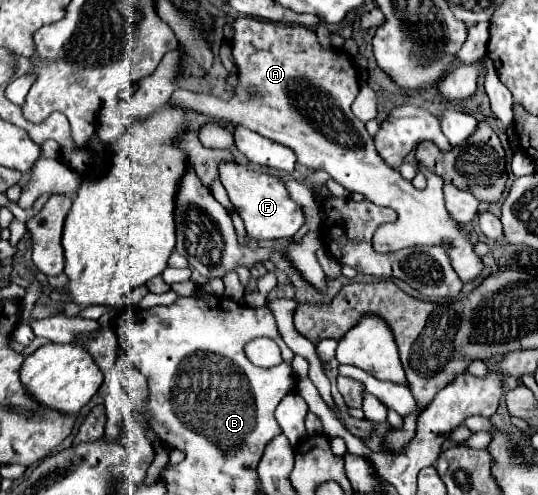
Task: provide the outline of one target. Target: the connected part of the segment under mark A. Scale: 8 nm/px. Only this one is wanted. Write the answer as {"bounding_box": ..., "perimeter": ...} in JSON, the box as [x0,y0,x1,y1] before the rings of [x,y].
{"bounding_box":[168,16,484,282],"perimeter":[[[240,16],[234,20],[234,32],[232,54],[240,68],[238,92],[228,102],[220,102],[216,98],[206,98],[206,94],[176,90],[168,100],[170,106],[184,112],[206,114],[216,122],[244,126],[272,142],[284,144],[294,150],[298,164],[310,170],[326,170],[350,192],[362,192],[366,200],[394,208],[398,220],[376,230],[372,238],[374,250],[396,252],[410,246],[432,246],[442,238],[448,238],[454,246],[450,250],[452,266],[460,280],[476,282],[482,278],[484,264],[480,256],[474,254],[466,232],[450,220],[444,208],[444,180],[418,164],[428,186],[426,190],[416,190],[400,176],[400,172],[384,164],[364,122],[352,114],[350,104],[360,92],[360,82],[356,82],[356,62],[348,52],[322,48],[316,32],[300,24],[280,24]]]}

